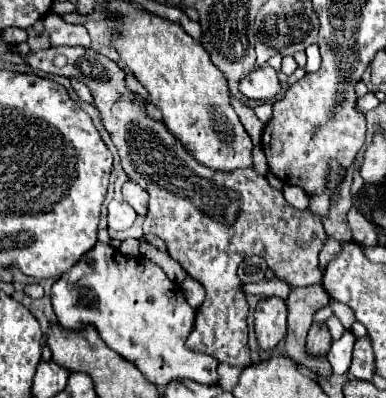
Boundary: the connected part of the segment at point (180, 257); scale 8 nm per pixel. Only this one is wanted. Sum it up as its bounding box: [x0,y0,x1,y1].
[26,46,326,366]

